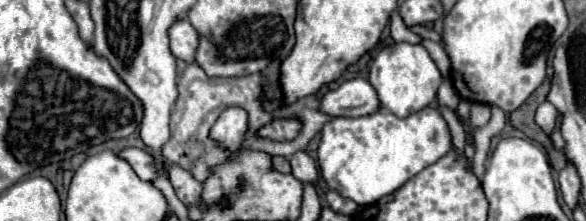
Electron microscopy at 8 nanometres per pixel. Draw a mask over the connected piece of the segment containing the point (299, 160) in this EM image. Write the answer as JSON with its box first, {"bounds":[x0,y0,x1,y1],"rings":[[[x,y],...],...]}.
{"bounds":[290,150,318,184],"rings":[[[300,150],[298,154],[294,154],[290,158],[290,166],[292,166],[292,176],[302,180],[304,184],[316,184],[318,182],[316,162],[310,154],[304,154],[304,150]]]}

